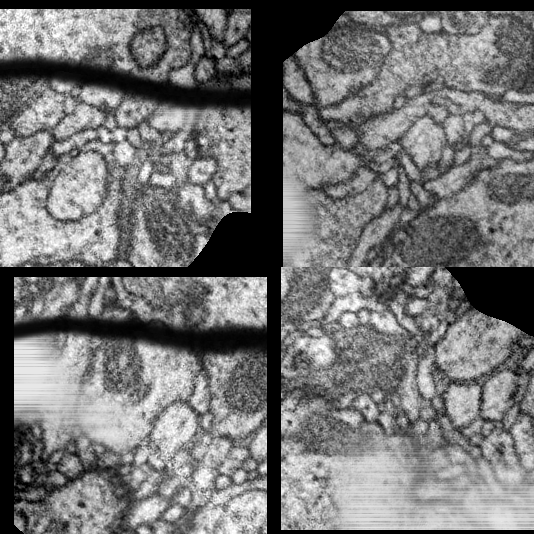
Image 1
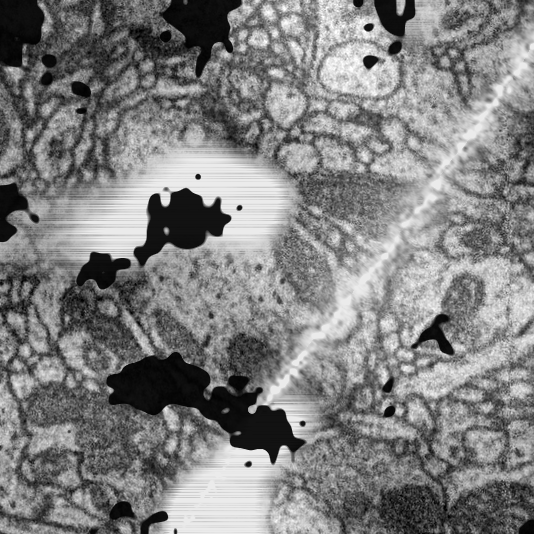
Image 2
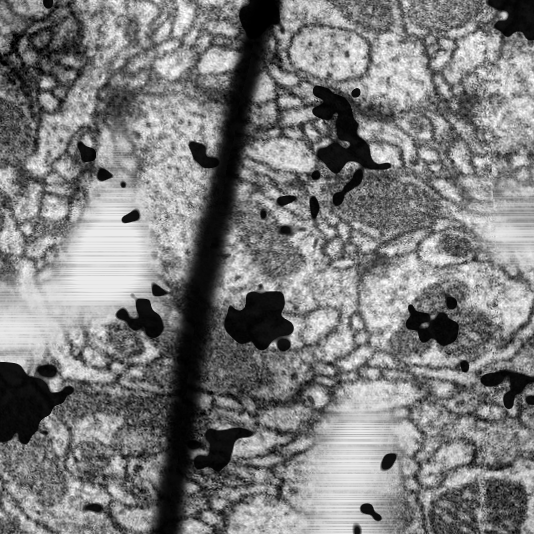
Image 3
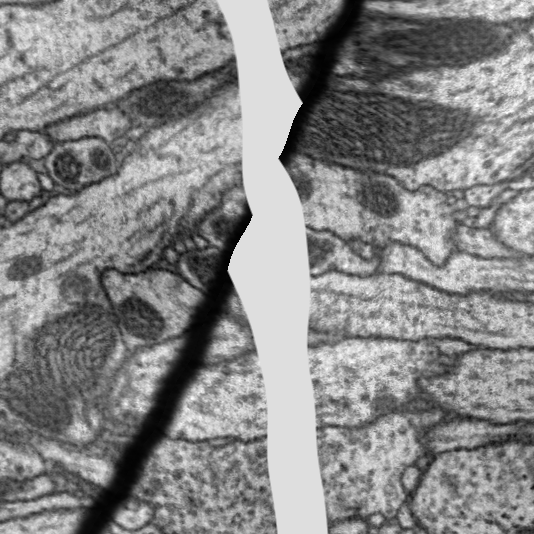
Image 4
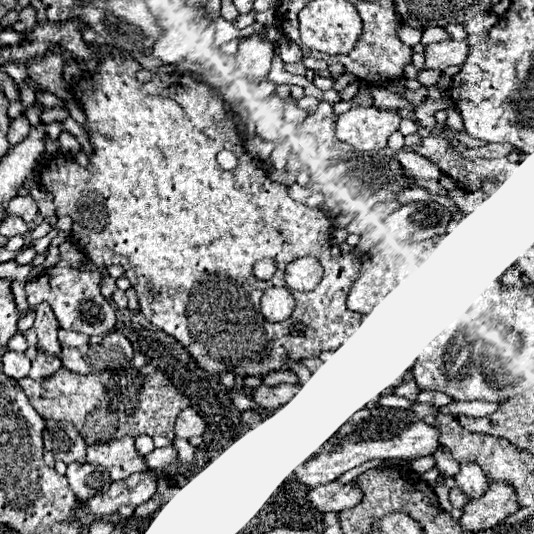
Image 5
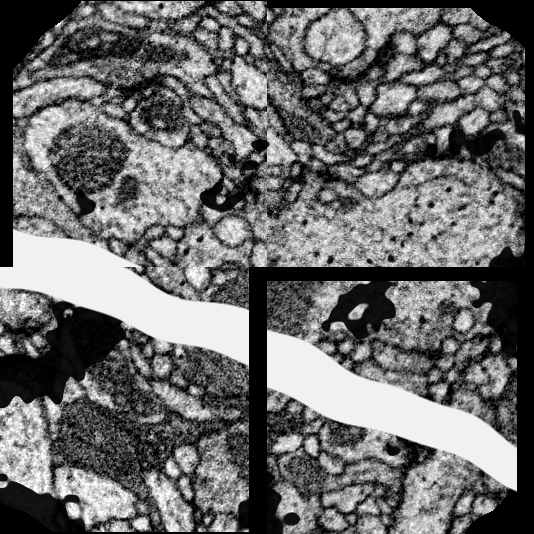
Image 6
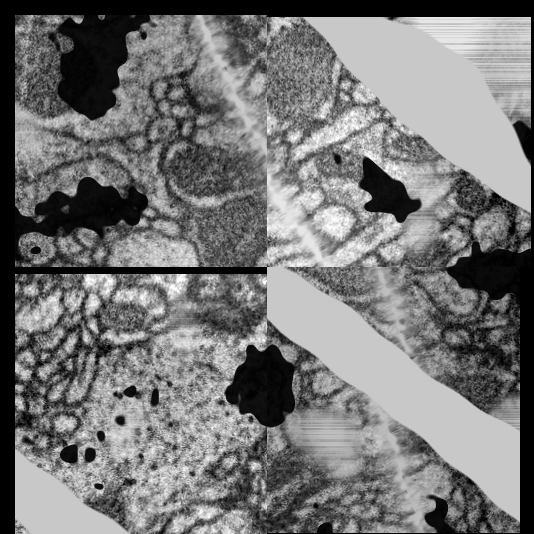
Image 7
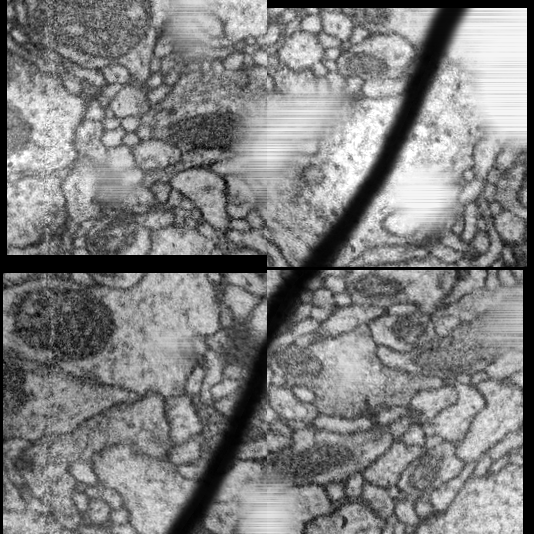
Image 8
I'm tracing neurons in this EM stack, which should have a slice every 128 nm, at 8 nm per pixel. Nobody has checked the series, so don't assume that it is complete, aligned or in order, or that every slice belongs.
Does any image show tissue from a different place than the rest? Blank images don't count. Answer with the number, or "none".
4

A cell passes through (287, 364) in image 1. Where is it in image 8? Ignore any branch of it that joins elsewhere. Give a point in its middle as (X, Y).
(418, 280)

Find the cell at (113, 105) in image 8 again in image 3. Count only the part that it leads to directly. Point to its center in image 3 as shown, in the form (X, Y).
(483, 47)

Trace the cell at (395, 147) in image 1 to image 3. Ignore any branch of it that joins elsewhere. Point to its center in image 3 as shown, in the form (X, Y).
(266, 523)

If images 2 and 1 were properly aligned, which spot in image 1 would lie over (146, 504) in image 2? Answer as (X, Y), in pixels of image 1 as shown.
(440, 59)

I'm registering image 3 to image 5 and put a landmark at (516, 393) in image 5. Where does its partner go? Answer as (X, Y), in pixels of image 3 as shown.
(473, 363)

